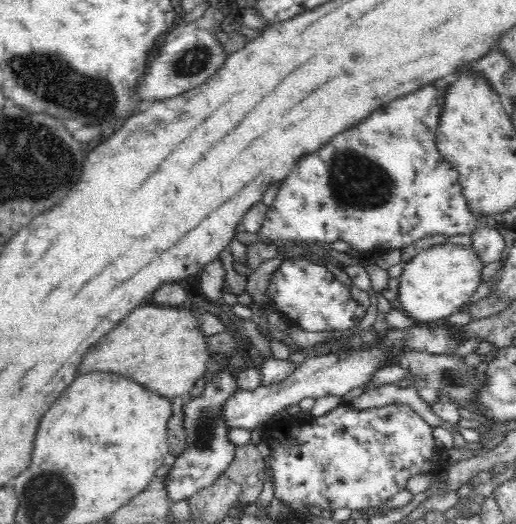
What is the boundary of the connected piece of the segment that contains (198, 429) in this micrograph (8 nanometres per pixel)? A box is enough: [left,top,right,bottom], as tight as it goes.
[164,347,250,503]

